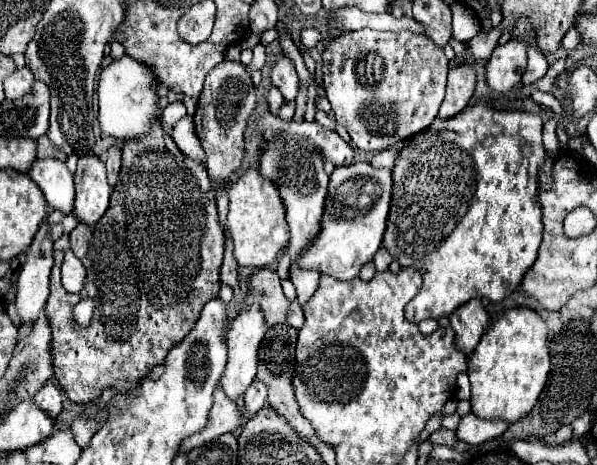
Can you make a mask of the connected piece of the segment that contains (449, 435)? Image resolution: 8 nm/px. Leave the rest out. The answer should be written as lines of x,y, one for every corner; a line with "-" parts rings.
441,427
439,431
435,431
435,433
431,433
431,437
429,437
429,441
433,443
433,445
447,445
447,447
455,447
457,445
457,435
455,435
455,431
449,431
449,429
445,429
445,427

